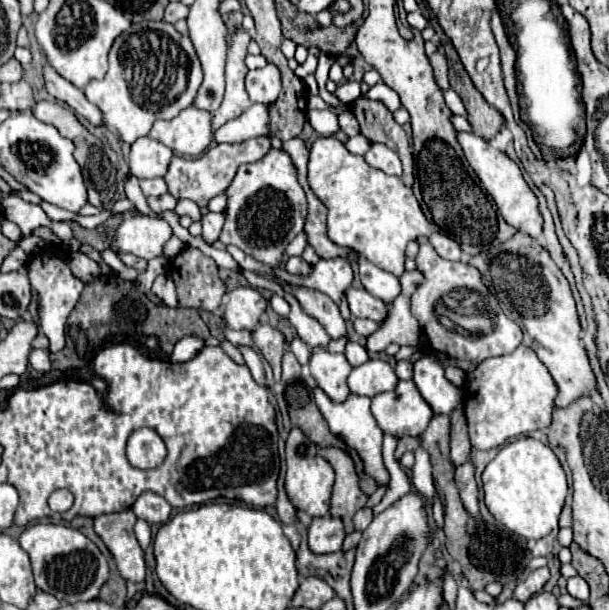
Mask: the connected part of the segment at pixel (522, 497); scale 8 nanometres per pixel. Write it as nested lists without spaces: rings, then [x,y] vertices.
[[[520,437],[498,451],[482,473],[482,489],[492,517],[526,539],[542,539],[558,529],[558,517],[568,495],[566,473],[558,457],[550,447],[530,437]]]

